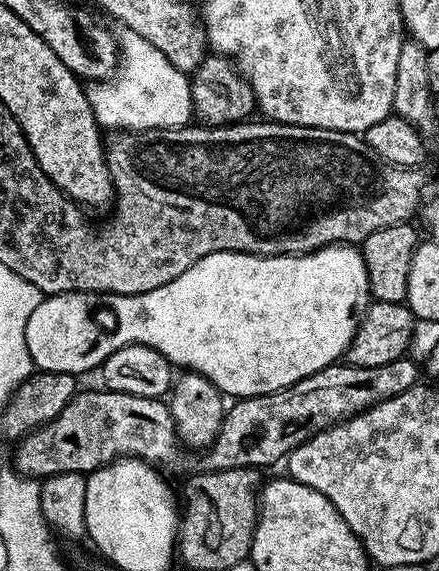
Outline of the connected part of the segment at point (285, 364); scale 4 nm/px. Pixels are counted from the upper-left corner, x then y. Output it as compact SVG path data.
M350 244L327 245L323 249L316 249L313 253L300 253L285 257L258 257L255 253L210 253L195 261L177 279L167 285L157 287L148 293L138 293L132 297L112 296L111 309L115 312L115 330L108 335L107 341L99 341L99 321L95 318L95 293L52 293L44 296L39 302L37 311L29 315L29 323L25 323L25 343L31 356L31 364L40 373L73 373L82 375L90 369L98 370L103 360L122 345L148 345L165 355L172 366L182 367L187 371L200 373L219 388L220 394L231 399L241 397L260 397L269 395L273 391L281 391L325 367L336 364L346 354L349 343L359 326L359 318L369 304L369 290L367 288L367 268L363 263L363 256L358 248Z

